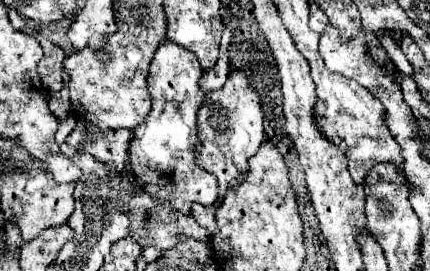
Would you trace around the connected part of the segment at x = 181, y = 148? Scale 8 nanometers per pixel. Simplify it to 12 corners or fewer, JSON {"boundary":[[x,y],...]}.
{"boundary":[[163,40],[135,128],[139,190],[183,214],[217,200],[195,164],[203,68]]}

